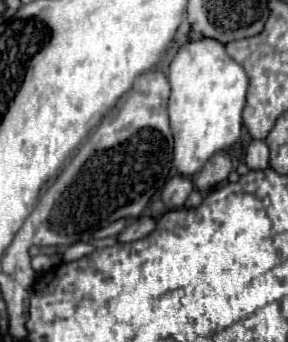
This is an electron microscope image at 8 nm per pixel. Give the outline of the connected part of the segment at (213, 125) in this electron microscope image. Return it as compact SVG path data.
M201 38L185 44L169 66L171 98L169 120L173 130L173 164L183 176L197 174L219 150L227 150L241 138L241 112L249 78L245 70L227 56L225 46Z

